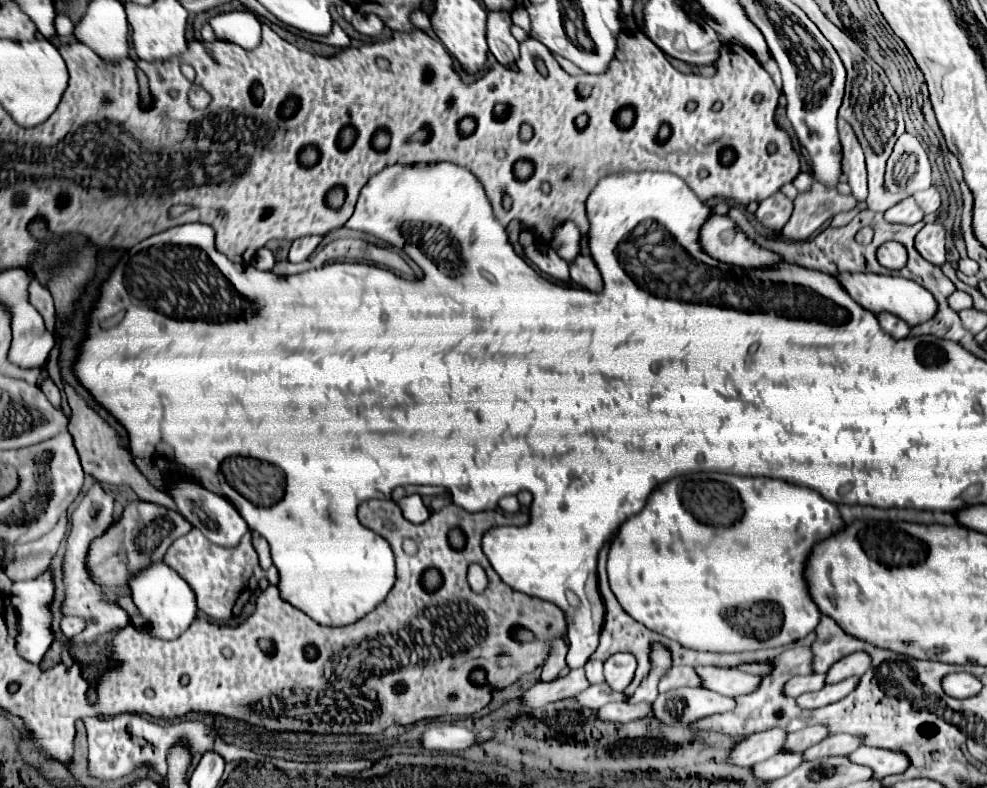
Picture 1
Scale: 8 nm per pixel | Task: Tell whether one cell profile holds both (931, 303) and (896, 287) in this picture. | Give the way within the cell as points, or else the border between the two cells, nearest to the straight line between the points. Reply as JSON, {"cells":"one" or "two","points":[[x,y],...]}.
{"cells":"one","points":[[914,300]]}

